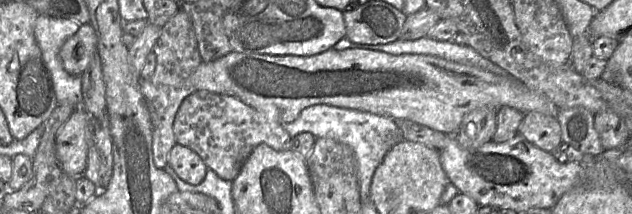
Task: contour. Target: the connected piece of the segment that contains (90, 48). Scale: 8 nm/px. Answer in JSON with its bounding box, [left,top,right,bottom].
[59,24,98,76]

